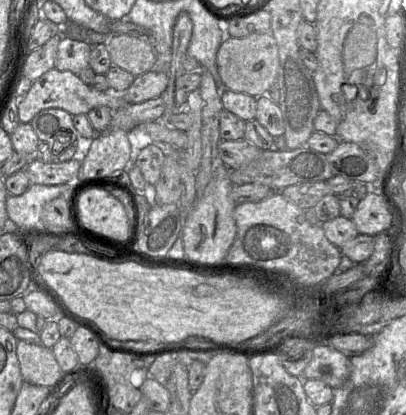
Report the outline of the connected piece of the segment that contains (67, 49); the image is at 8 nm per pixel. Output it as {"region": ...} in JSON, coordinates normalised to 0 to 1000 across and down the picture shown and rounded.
{"region":[[[150,89],[138,125],[135,164],[192,178],[219,159],[224,120],[227,108],[212,101],[175,89]]]}

